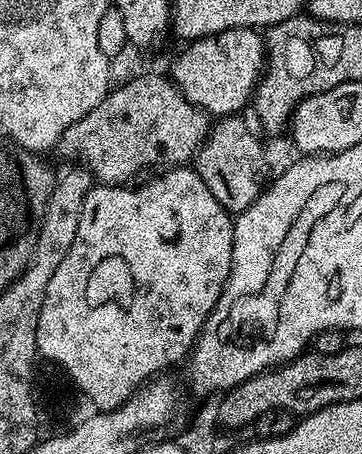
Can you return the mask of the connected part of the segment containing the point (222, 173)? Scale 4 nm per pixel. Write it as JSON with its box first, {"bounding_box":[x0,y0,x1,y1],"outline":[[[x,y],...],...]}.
{"bounding_box":[193,114,269,214],"outline":[[[236,114],[216,119],[193,161],[193,171],[205,186],[209,186],[209,194],[213,194],[221,207],[232,214],[244,212],[269,183],[267,152],[243,118]]]}

